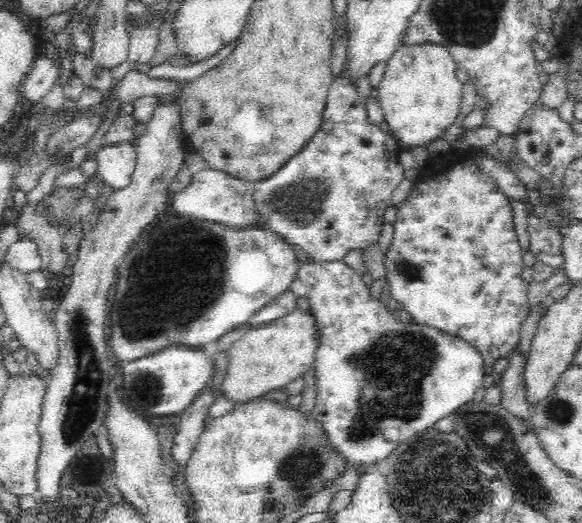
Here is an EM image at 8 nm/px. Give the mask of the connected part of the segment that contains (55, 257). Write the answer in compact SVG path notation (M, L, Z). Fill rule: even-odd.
M27 200L18 217L18 229L21 238L34 245L36 257L41 263L40 270L50 272L58 277L67 264L67 254L62 252L63 244L61 241L63 234L59 232L59 228L49 225L47 218L39 213L39 205Z

